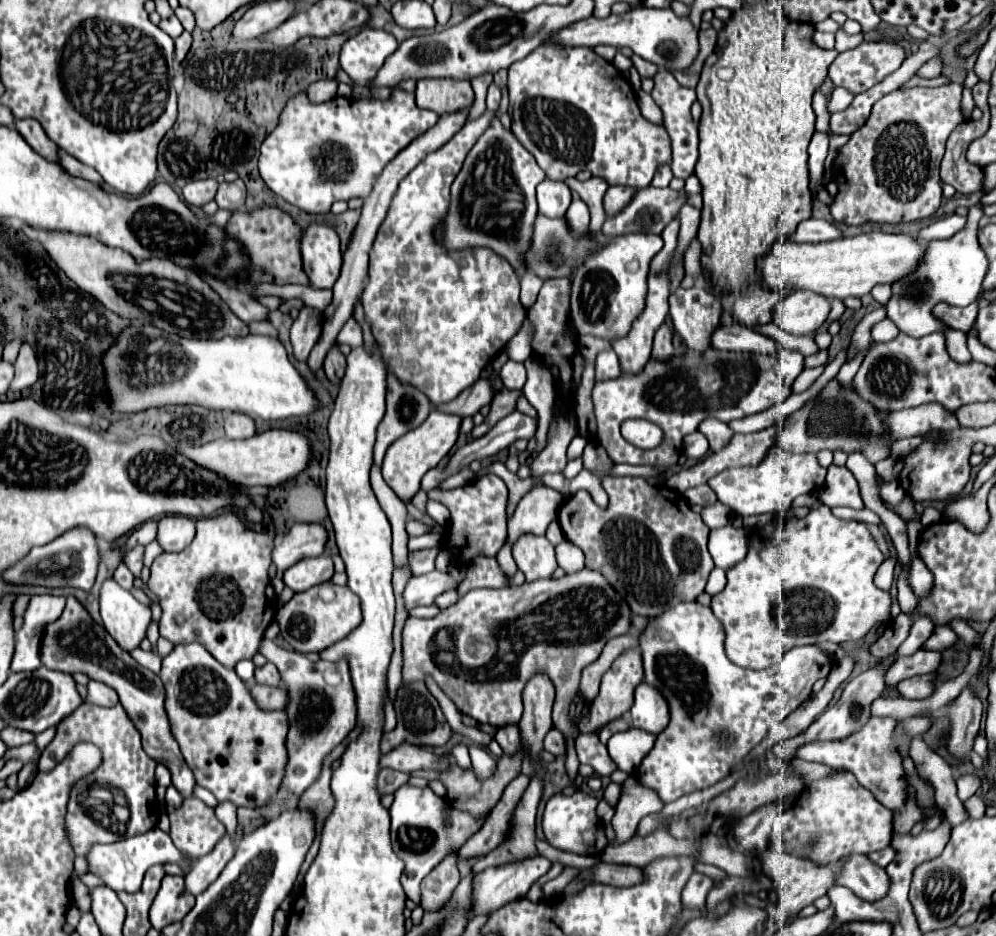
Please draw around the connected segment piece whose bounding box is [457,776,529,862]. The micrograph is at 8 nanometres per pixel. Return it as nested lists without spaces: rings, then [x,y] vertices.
[[[517,776],[515,780],[511,780],[507,784],[507,788],[503,790],[503,796],[501,800],[497,802],[497,806],[491,810],[489,818],[485,820],[483,828],[473,834],[457,852],[457,862],[463,862],[463,860],[471,860],[471,858],[479,858],[483,856],[485,852],[489,852],[491,848],[495,848],[503,836],[507,834],[509,830],[509,818],[511,818],[511,812],[513,808],[517,806],[525,786],[529,784],[529,776]]]

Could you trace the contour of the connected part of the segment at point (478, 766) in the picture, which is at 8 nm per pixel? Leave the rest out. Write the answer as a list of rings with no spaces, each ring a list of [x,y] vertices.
[[[475,744],[469,746],[469,754],[471,754],[471,762],[473,762],[473,770],[475,770],[475,776],[479,780],[487,780],[495,774],[497,770],[497,760],[485,752],[483,748],[477,748]]]

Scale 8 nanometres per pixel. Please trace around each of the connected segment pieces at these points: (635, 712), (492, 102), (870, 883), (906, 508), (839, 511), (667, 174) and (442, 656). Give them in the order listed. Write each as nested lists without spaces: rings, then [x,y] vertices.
[[[641,682],[635,688],[635,702],[629,710],[631,726],[645,730],[649,734],[661,734],[669,724],[669,708],[663,696],[649,684]]]
[[[493,82],[493,84],[489,84],[489,90],[487,90],[487,108],[495,110],[499,106],[499,102],[501,102],[501,88]]]
[[[857,854],[857,856],[849,856],[843,872],[837,878],[837,884],[847,886],[863,900],[875,902],[887,896],[891,880],[885,868],[869,862],[867,856]]]
[[[905,496],[899,504],[897,504],[897,514],[901,516],[901,518],[905,518],[905,520],[911,520],[911,518],[919,518],[917,514],[915,514],[915,510],[913,510],[913,500],[909,498],[909,496]]]
[[[833,508],[831,510],[837,518],[847,518],[847,520],[859,520],[865,524],[879,524],[879,516],[869,510],[869,508],[861,508],[861,510],[853,510],[853,508]]]
[[[661,166],[657,172],[655,172],[655,178],[653,178],[653,186],[659,186],[659,188],[665,188],[669,186],[669,182],[673,180],[673,174],[671,174],[671,168],[669,166]]]
[[[583,568],[559,580],[525,582],[521,588],[475,588],[435,618],[409,616],[405,620],[401,634],[403,682],[425,682],[425,676],[431,676],[461,714],[475,718],[479,724],[493,724],[501,728],[521,720],[523,688],[527,680],[535,674],[545,674],[555,686],[555,728],[565,737],[577,738],[580,732],[569,717],[569,704],[579,692],[581,670],[599,658],[603,646],[611,638],[631,630],[631,616],[633,614],[627,600],[615,592],[601,572],[593,572],[591,568]]]

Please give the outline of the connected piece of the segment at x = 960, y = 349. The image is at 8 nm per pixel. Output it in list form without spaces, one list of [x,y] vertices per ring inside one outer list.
[[[961,336],[961,340],[951,340],[947,344],[947,350],[949,350],[951,358],[957,360],[957,362],[961,362],[961,364],[967,364],[971,360],[971,354],[969,354],[967,344],[965,344],[965,336]]]

